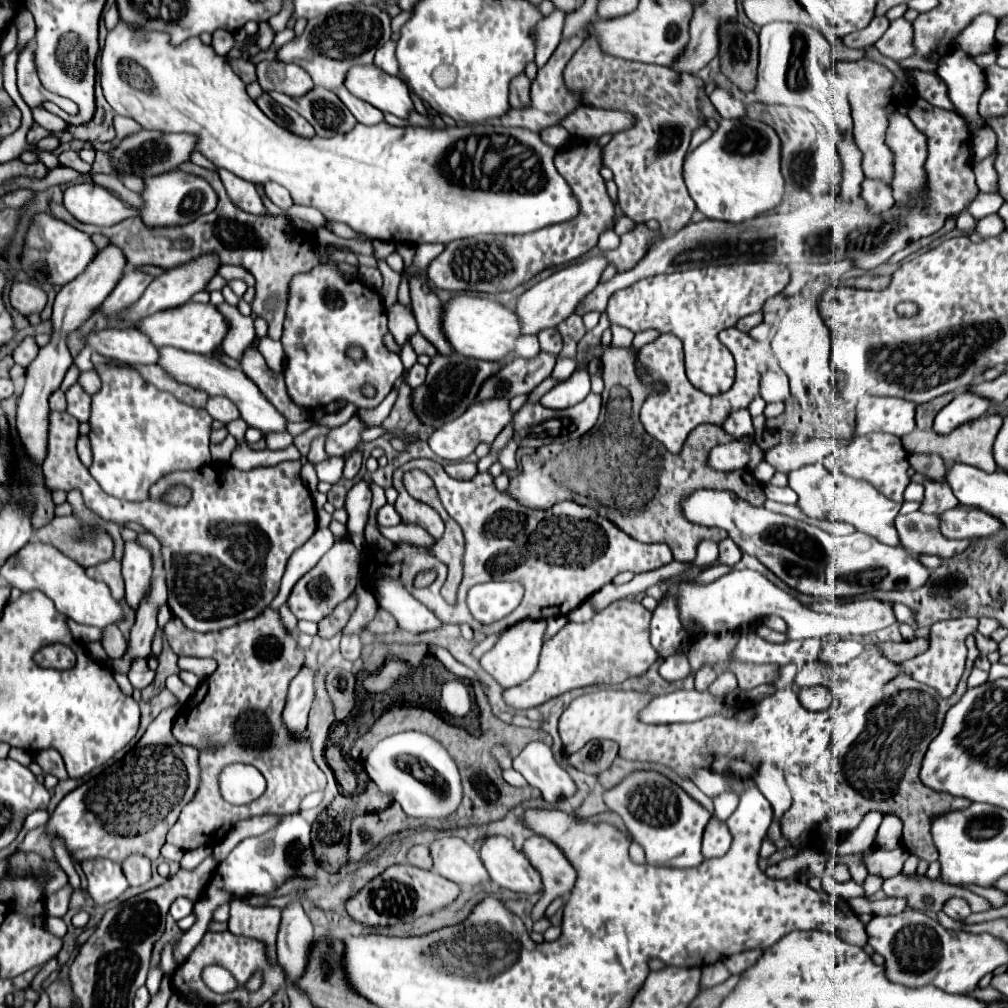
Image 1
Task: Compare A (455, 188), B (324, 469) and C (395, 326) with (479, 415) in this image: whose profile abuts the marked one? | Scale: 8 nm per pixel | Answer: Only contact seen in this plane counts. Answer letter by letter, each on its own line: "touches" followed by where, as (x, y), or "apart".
A: apart
B: apart
C: apart

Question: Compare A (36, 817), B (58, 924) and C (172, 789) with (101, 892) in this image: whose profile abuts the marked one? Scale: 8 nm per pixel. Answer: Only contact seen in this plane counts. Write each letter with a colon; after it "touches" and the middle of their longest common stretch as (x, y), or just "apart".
A: apart
B: apart
C: touches (102, 858)

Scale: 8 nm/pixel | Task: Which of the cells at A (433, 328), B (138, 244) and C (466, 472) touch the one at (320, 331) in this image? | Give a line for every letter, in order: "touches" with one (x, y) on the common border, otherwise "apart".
A: apart
B: touches (289, 296)
C: apart

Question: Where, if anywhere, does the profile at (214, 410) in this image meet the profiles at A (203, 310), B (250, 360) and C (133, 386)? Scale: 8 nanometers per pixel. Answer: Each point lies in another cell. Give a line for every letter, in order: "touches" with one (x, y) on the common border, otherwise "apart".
A: apart
B: apart
C: touches (209, 413)

